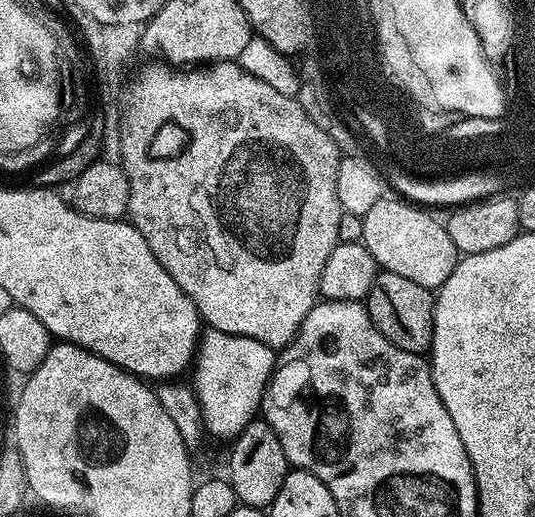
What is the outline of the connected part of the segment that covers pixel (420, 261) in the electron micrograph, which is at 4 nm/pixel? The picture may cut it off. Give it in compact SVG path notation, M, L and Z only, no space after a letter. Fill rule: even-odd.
M386 197L362 218L362 240L381 271L399 273L415 285L439 289L457 268L459 253L447 233L444 222L428 210L401 197Z

